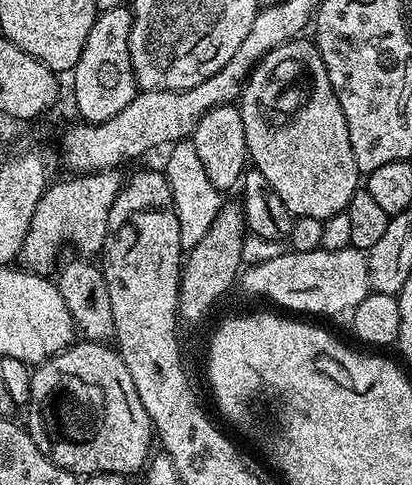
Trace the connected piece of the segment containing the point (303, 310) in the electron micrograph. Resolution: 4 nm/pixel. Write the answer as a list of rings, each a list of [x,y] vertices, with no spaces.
[[[292,250],[282,256],[274,256],[274,260],[266,260],[249,265],[242,274],[242,286],[252,294],[261,294],[272,302],[277,302],[280,307],[288,312],[295,312],[300,316],[312,316],[308,314],[340,314],[350,312],[370,292],[368,284],[368,259],[363,250],[311,250],[310,252],[298,252]]]

